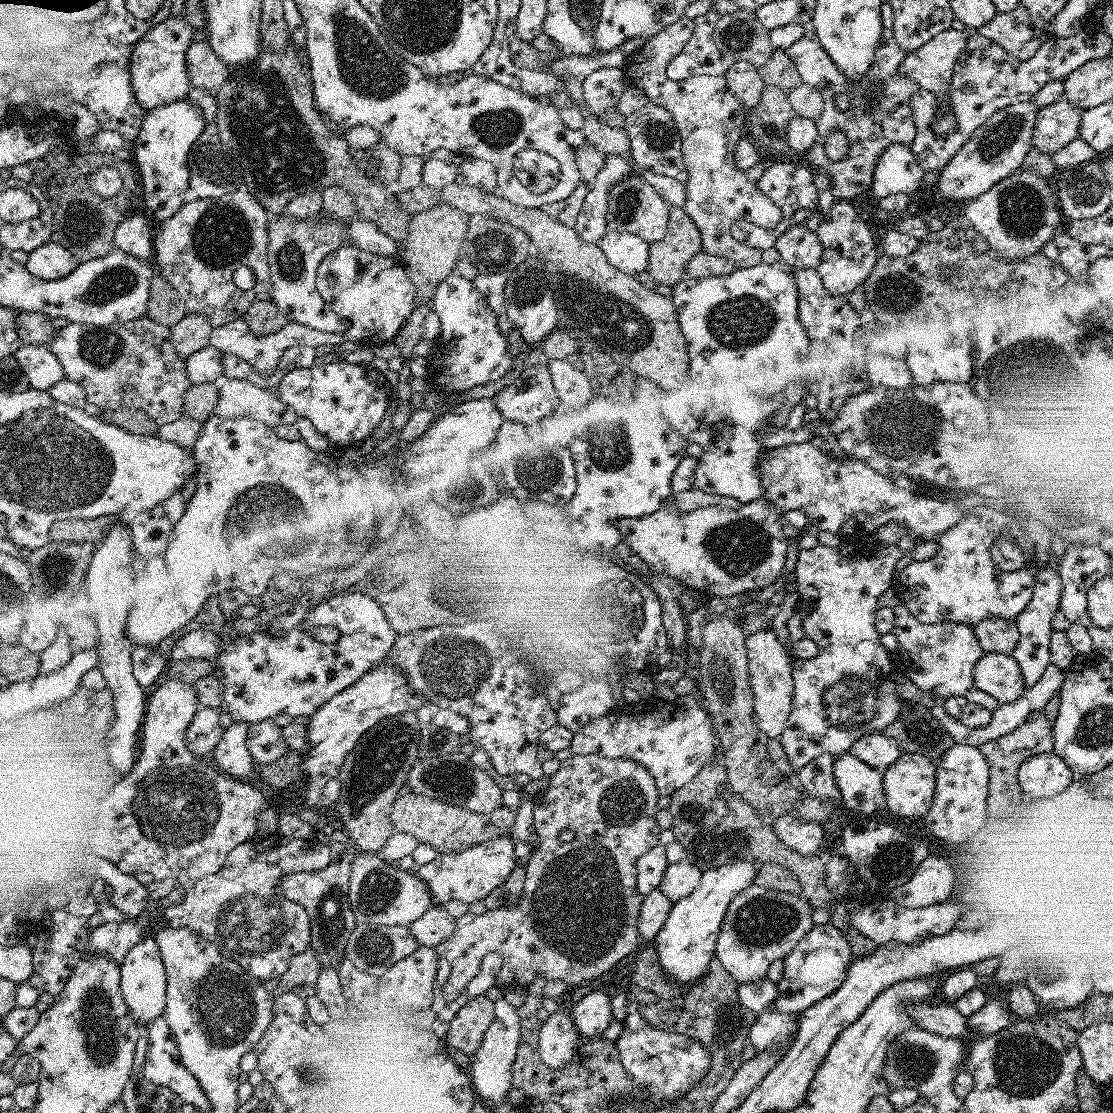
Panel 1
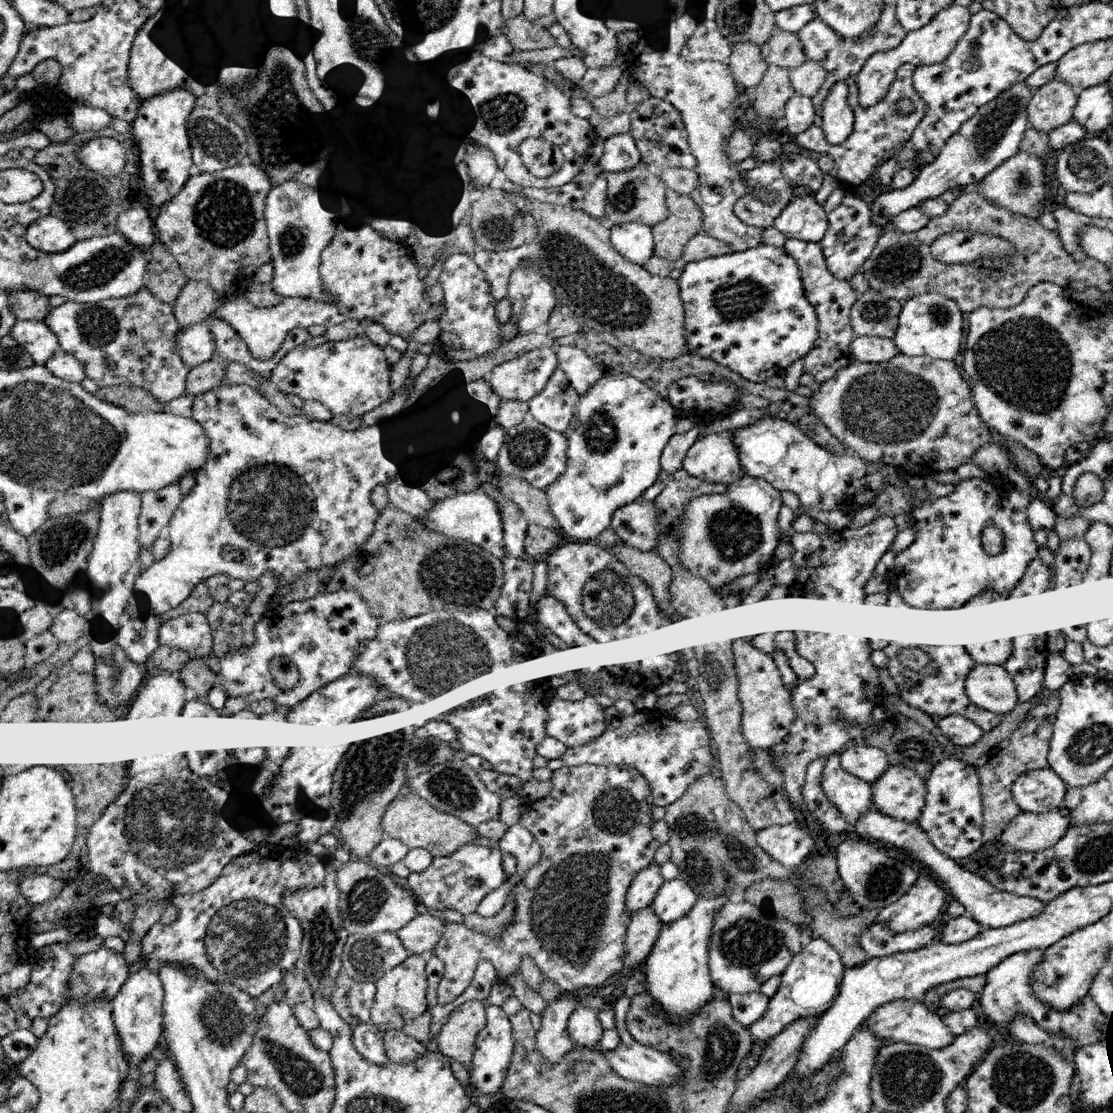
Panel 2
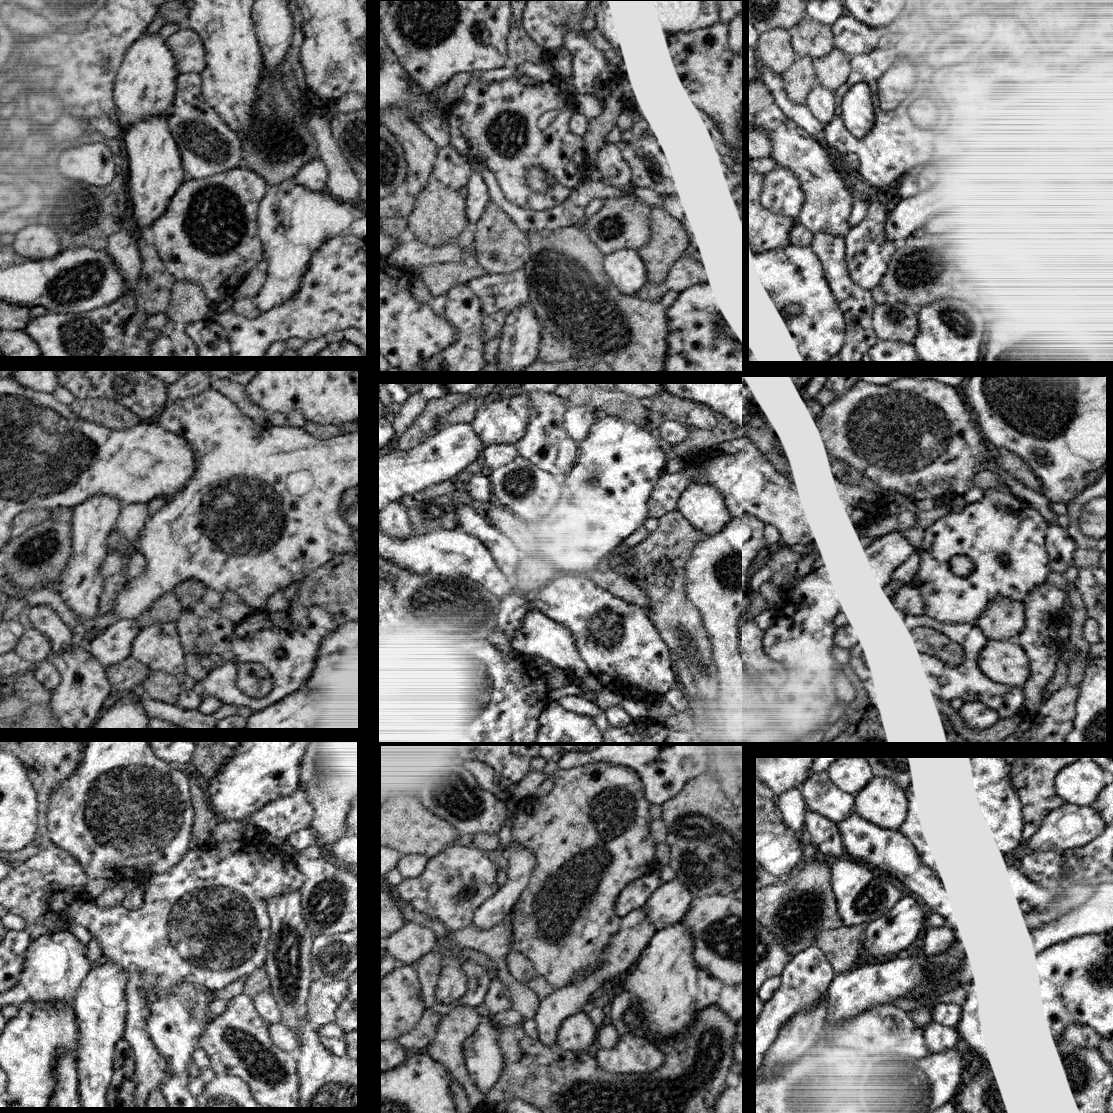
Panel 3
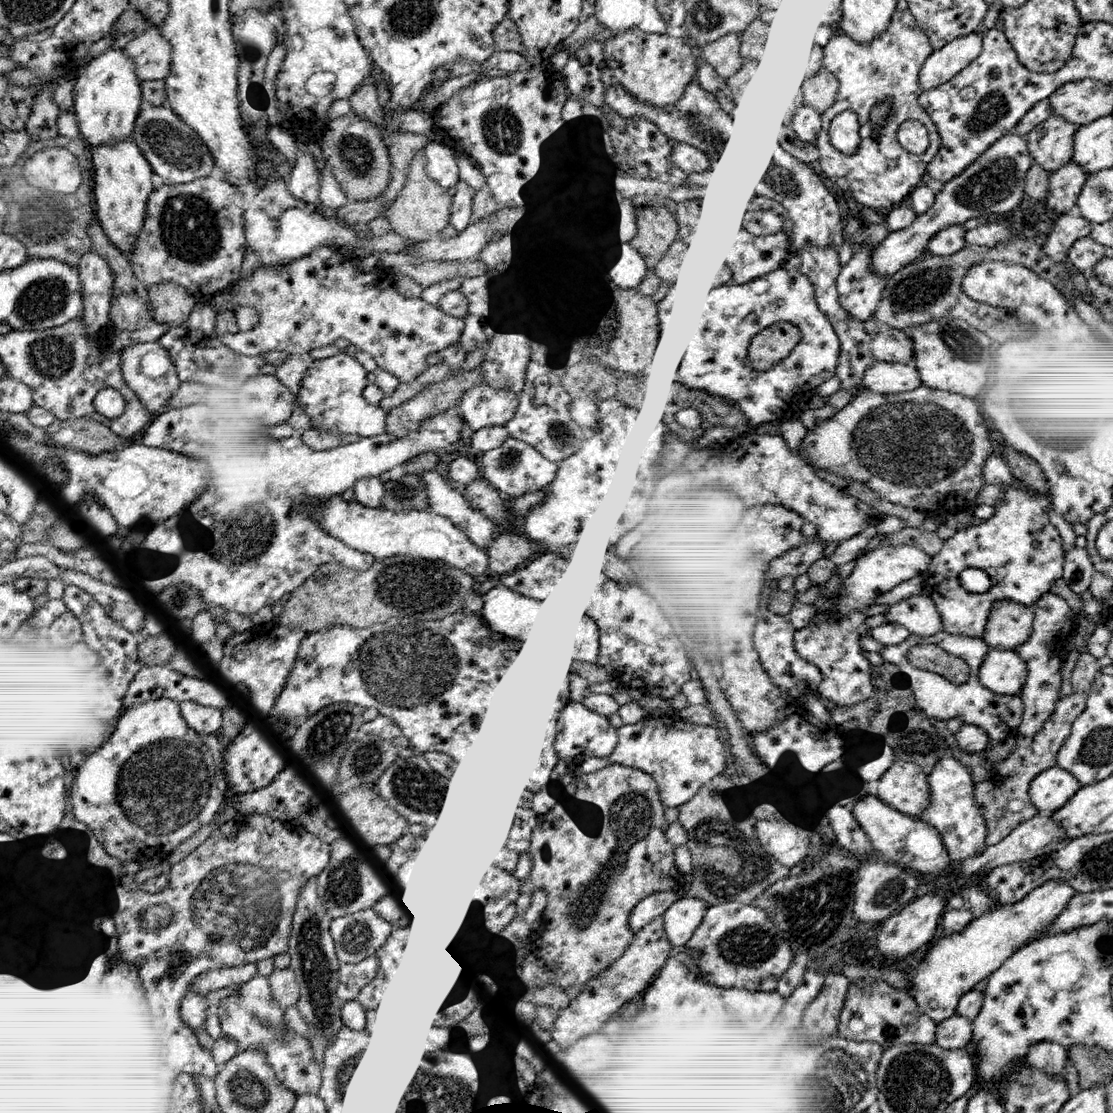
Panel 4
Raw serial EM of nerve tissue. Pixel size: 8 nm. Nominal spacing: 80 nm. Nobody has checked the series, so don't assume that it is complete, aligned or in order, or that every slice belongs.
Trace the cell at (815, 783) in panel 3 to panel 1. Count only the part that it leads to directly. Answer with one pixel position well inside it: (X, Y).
(862, 786)

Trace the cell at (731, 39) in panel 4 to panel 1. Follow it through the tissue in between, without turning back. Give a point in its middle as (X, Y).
(743, 79)

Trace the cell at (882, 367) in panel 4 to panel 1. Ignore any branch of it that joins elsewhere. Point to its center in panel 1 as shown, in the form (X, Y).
(886, 373)

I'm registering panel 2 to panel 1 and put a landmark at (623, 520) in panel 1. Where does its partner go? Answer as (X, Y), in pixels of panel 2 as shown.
(613, 504)

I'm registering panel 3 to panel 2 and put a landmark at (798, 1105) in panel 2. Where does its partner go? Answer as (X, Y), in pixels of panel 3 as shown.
(792, 1111)

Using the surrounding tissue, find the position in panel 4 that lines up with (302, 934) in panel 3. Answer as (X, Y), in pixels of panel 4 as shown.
(325, 908)

